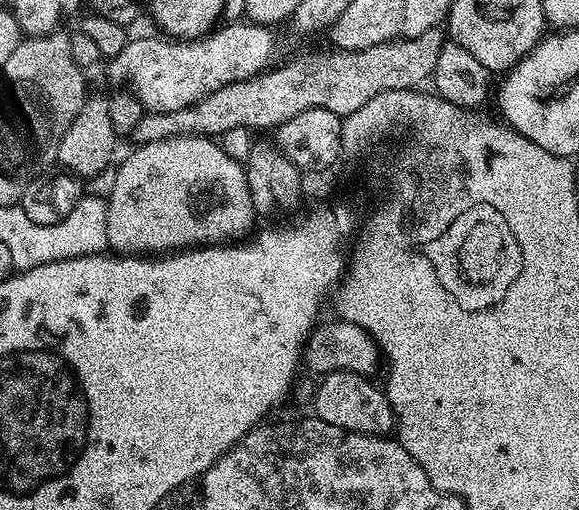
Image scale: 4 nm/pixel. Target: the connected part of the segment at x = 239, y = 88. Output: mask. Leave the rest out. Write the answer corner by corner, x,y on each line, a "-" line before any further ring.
430,28
425,34
417,34
408,40
390,40
363,50
331,50
328,56
323,52
301,56
280,68
272,66
247,80
221,86
221,90
213,90
213,94
201,98
193,106
181,106
181,110
168,112
147,112
133,133
133,140
141,145
178,136
219,138
224,132
238,127
277,130
305,110
314,108
329,110
337,118
346,118
361,110
371,96
426,85
423,83
434,77
437,57
444,43
444,33
439,28

